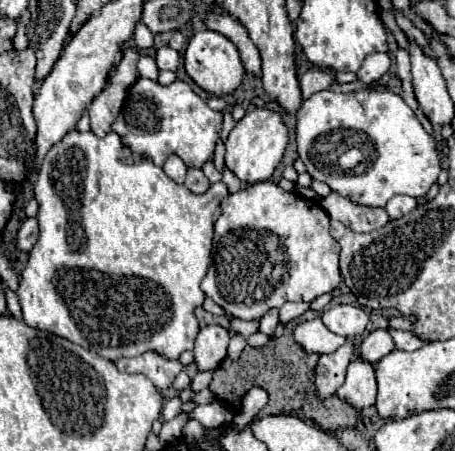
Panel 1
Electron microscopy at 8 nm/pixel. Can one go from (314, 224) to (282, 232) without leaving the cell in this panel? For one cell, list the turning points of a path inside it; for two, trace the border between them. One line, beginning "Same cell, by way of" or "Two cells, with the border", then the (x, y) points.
Same cell, by way of (302, 215)

